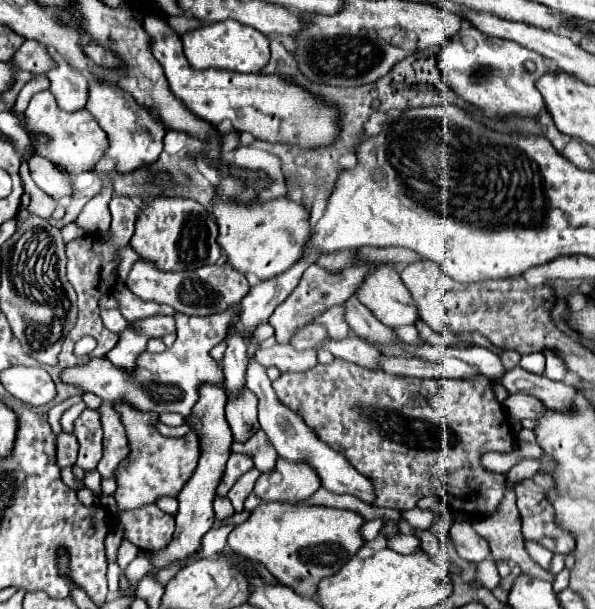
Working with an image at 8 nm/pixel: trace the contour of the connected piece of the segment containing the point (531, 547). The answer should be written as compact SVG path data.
M525 539L525 551L529 553L529 557L531 557L537 565L541 565L543 569L549 569L551 557L553 557L553 553L551 553L549 549L545 549L543 545L539 545L539 543L531 541L531 539Z

